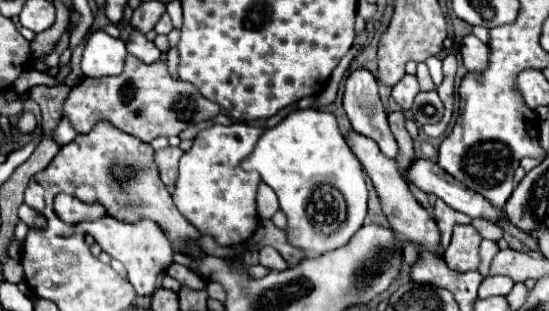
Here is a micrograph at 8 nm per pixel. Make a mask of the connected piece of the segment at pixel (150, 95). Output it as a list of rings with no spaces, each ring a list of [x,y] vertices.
[[[133,56],[127,58],[127,66],[119,76],[83,78],[81,84],[71,88],[63,106],[63,114],[71,118],[77,134],[87,134],[99,120],[109,120],[119,130],[133,134],[143,142],[151,142],[157,136],[177,136],[187,124],[211,120],[219,112],[221,106],[205,98],[195,84],[173,78],[165,60],[145,64]]]

